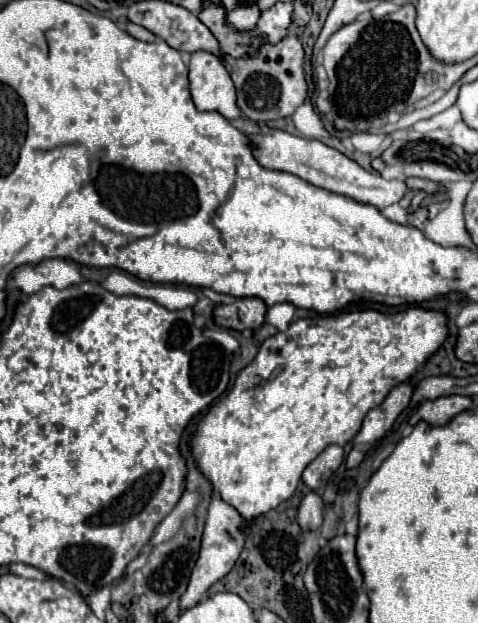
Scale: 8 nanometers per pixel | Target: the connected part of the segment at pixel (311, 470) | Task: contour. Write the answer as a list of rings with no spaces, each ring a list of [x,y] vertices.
[[[327,445],[303,471],[303,483],[309,489],[319,489],[327,483],[327,479],[331,477],[331,473],[343,463],[343,447],[339,445]]]

